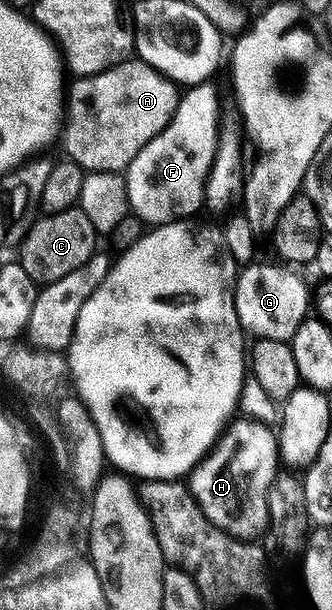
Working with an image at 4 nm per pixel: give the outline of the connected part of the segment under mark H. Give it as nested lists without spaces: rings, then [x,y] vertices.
[[[240,416],[225,425],[216,445],[194,467],[186,485],[210,524],[231,538],[256,540],[270,525],[269,498],[278,477],[276,466],[278,438],[273,427]]]

